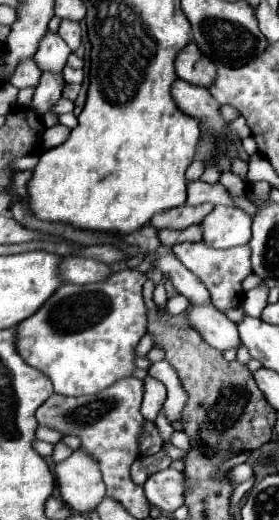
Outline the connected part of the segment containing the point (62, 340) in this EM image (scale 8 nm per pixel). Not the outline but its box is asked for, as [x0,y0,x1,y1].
[17,269,147,395]

